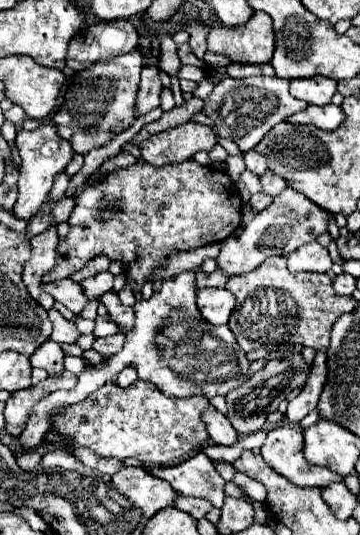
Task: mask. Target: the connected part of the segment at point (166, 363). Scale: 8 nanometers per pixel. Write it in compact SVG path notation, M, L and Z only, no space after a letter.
M185 270L175 276L163 278L159 292L155 292L149 300L137 300L135 302L135 324L127 332L125 346L121 352L111 356L105 364L93 366L85 372L81 372L79 384L73 390L59 390L51 392L37 408L33 408L31 418L27 420L27 426L23 434L19 436L21 452L35 450L43 444L45 432L49 430L51 412L57 410L63 404L75 404L93 394L97 388L101 388L105 382L115 380L117 372L121 372L125 366L133 366L141 380L157 384L159 388L165 388L169 396L185 398L185 396L227 396L233 388L241 386L249 378L249 362L245 358L245 352L239 348L233 332L227 326L213 326L209 324L197 304L197 286L195 286L195 272Z

